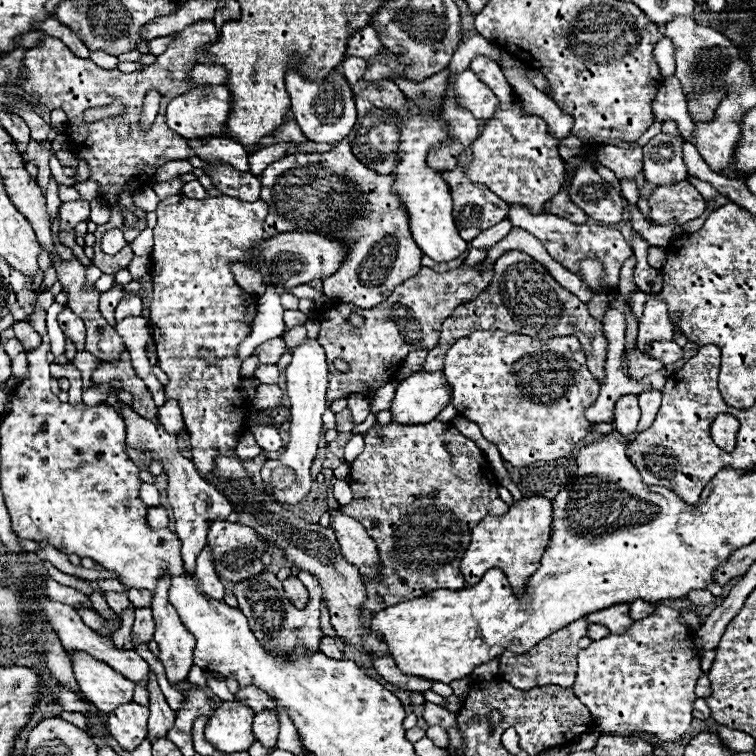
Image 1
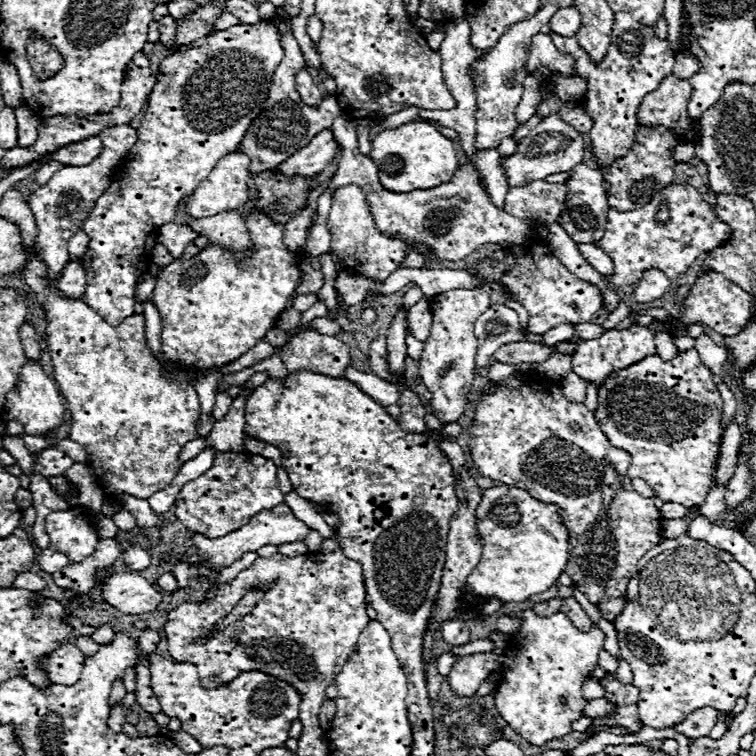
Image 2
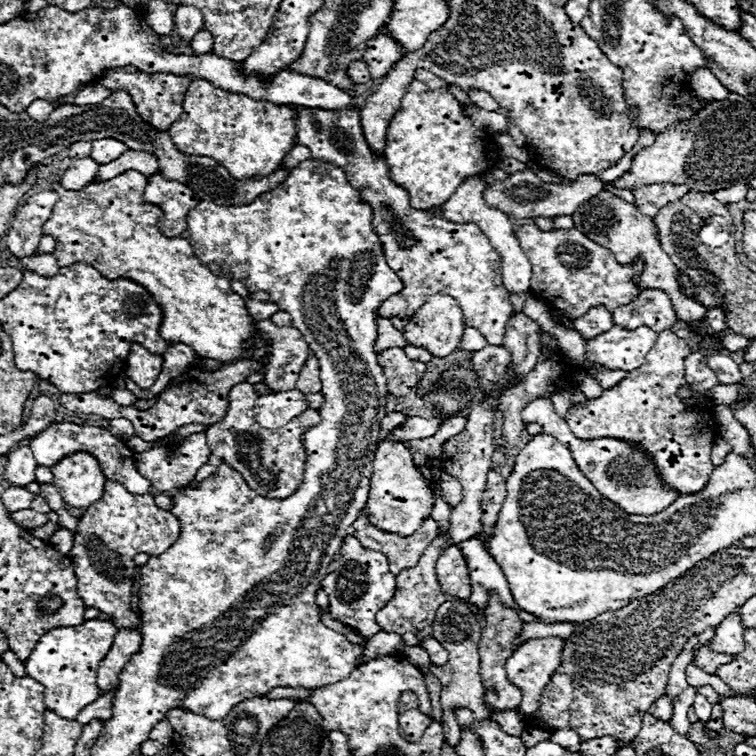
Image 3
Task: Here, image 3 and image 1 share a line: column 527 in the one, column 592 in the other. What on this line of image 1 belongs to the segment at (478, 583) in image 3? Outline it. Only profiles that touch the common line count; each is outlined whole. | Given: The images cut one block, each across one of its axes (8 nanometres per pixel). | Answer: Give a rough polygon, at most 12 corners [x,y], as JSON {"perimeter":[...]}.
{"perimeter":[[628,604],[588,614],[592,624],[606,626],[612,634],[622,634],[632,626]]}

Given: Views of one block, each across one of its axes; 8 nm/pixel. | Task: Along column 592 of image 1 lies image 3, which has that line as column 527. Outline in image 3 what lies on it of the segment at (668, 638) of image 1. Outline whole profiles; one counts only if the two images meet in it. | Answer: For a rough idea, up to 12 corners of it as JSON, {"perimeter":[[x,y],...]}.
{"perimeter":[[564,638],[514,648],[508,680],[520,686],[520,712],[536,722],[540,694],[560,666]]}

